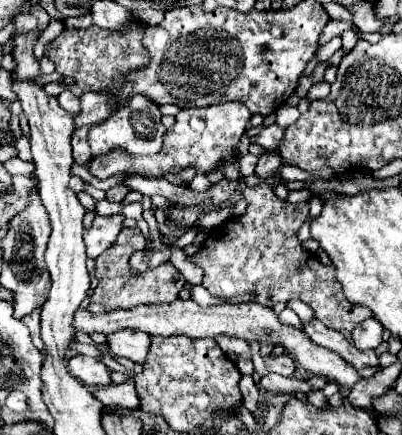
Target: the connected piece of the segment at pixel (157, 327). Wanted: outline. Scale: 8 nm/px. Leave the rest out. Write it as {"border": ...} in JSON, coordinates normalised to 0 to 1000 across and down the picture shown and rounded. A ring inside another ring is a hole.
{"border":[[[435,687],[430,697],[341,701],[326,710],[281,710],[281,715],[261,715],[261,720],[241,720],[241,724],[226,720],[221,710],[197,710],[182,729],[182,752],[187,752],[187,761],[206,761],[221,770],[231,770],[231,766],[271,770],[271,766],[321,752],[321,756],[361,761],[371,770],[405,770],[405,775],[420,775],[420,770],[465,770],[475,779],[505,779],[505,775],[540,779],[545,770],[590,775],[590,779],[609,779],[609,784],[639,784],[644,793],[659,789],[674,798],[704,798],[714,807],[714,816],[734,834],[744,834],[759,853],[769,853],[779,862],[813,867],[853,890],[878,890],[883,880],[893,880],[903,871],[888,857],[888,848],[878,839],[868,839],[853,821],[779,789],[764,775],[764,766],[754,766],[754,756],[699,743],[694,724],[674,706],[659,706],[649,697],[595,697],[595,701],[550,697],[550,701],[500,706],[480,687],[465,687],[465,692]]]}

